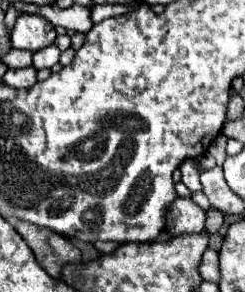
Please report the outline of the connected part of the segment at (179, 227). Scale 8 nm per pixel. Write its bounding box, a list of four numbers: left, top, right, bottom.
[165,197,205,237]

